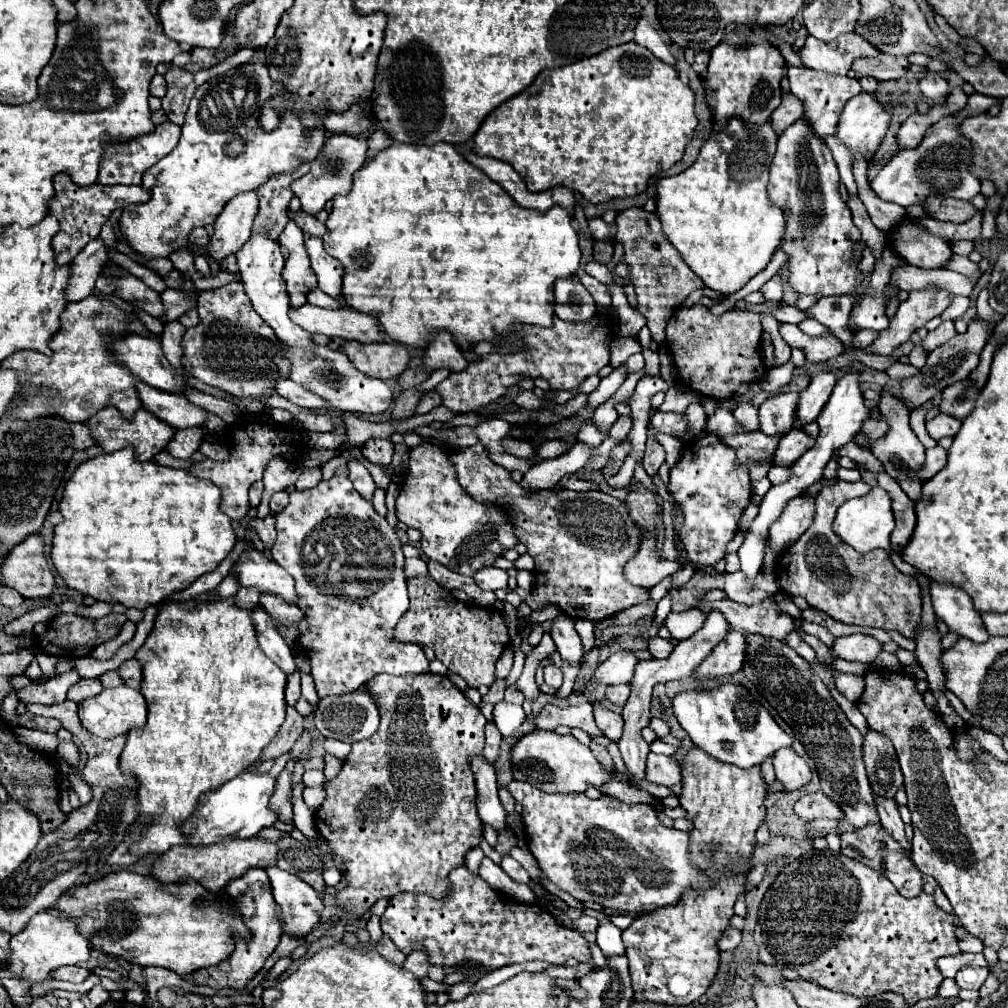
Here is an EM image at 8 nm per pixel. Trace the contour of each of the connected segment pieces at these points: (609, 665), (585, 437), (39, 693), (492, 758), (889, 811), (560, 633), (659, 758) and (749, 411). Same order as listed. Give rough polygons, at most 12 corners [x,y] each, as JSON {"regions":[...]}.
{"regions":[[[615,651],[599,665],[605,685],[629,683],[639,659],[633,651]],[[591,419],[581,423],[577,437],[587,445],[597,445],[607,437]],[[77,669],[19,689],[19,701],[55,705],[81,681]],[[493,723],[485,727],[487,763],[495,763],[501,745],[501,733]],[[875,797],[881,825],[909,849],[895,799]],[[557,617],[551,629],[563,661],[579,665],[585,649],[573,619]],[[649,753],[645,779],[673,787],[681,767],[667,755]],[[747,401],[735,407],[733,416],[749,431],[759,429],[757,409]]]}

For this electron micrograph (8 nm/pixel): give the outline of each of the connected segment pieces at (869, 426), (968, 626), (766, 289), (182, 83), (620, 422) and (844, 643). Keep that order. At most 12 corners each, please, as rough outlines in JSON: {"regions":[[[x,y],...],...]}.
{"regions":[[[869,417],[863,423],[861,429],[867,437],[869,443],[865,445],[867,449],[871,443],[887,431],[887,423],[883,417],[875,421]],[[931,581],[937,619],[975,643],[989,633],[965,589]],[[773,275],[761,293],[765,301],[779,301],[783,295],[781,275]],[[173,65],[161,99],[169,121],[183,125],[193,73]],[[619,415],[609,435],[615,439],[627,437],[631,417]],[[863,633],[839,637],[833,653],[871,663],[883,645]]]}

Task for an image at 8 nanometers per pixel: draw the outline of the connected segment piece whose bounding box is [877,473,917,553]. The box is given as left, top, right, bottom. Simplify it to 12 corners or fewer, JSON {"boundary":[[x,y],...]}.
{"boundary":[[887,473],[877,485],[893,499],[891,549],[901,553],[917,525],[915,503]]}

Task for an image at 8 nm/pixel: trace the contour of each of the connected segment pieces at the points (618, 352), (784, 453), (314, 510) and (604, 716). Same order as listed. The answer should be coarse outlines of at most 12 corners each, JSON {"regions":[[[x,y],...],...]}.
{"regions":[[[617,337],[610,344],[610,365],[639,353],[635,337]],[[791,429],[779,441],[773,465],[791,467],[813,443]],[[349,477],[293,491],[271,553],[295,579],[321,699],[429,671],[391,637],[401,541]],[[591,701],[597,727],[611,741],[619,741],[621,715],[601,701]]]}

